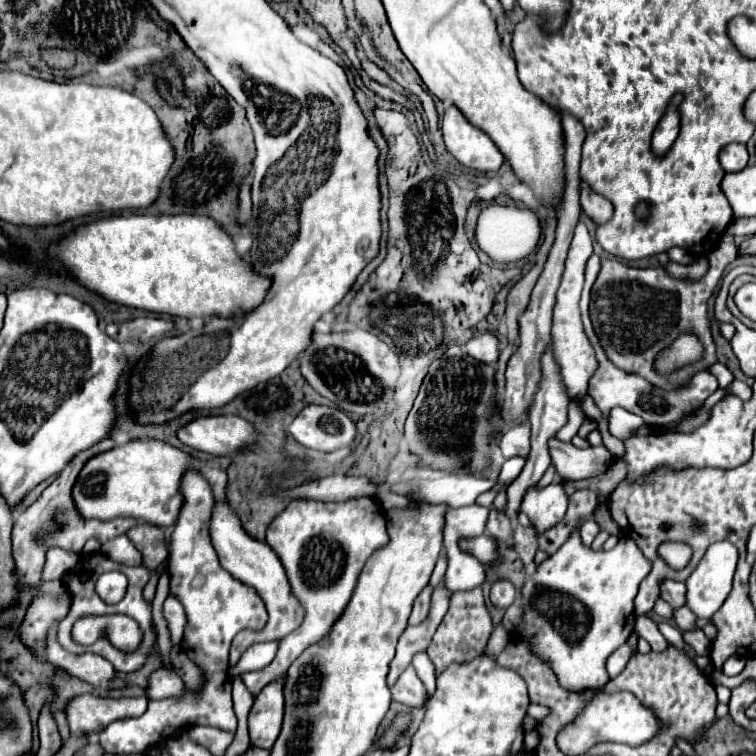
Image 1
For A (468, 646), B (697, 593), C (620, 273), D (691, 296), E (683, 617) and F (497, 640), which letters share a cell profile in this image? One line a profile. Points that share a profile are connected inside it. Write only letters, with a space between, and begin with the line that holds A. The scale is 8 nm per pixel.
A
B
C D
E
F

